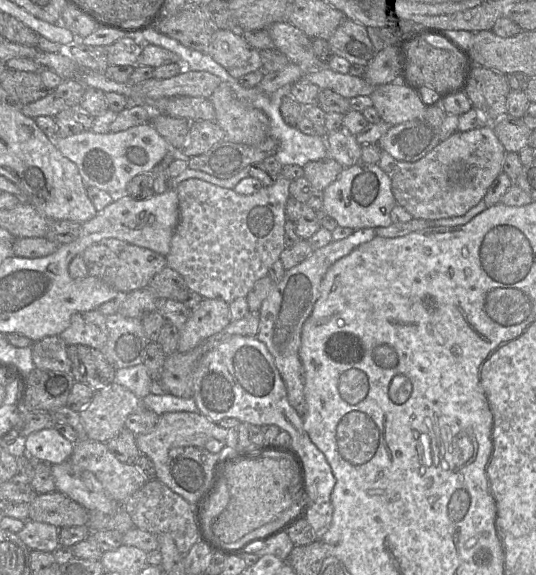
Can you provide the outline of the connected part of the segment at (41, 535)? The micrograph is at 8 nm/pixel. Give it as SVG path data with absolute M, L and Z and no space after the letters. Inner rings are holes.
M27 520L17 535L29 550L52 553L59 547L59 529L47 523Z

